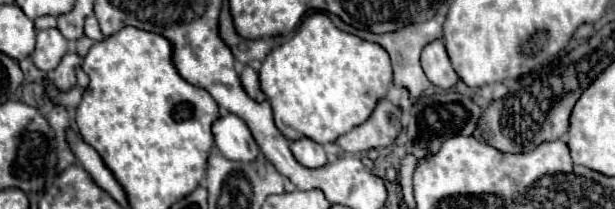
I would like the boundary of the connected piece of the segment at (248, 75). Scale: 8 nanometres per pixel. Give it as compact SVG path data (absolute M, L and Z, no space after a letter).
M244 66L242 72L240 72L240 80L242 80L242 86L244 90L248 92L250 98L262 102L266 100L266 94L260 90L260 82L258 82L258 72L252 68L252 66Z

